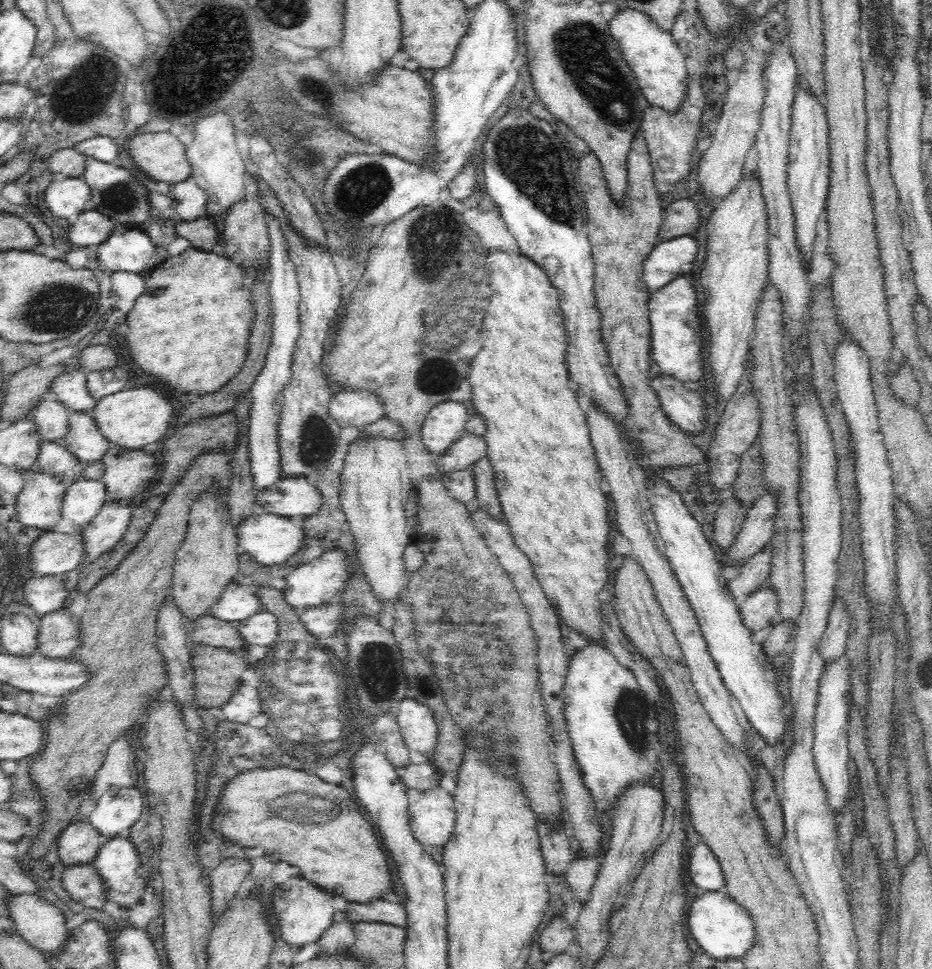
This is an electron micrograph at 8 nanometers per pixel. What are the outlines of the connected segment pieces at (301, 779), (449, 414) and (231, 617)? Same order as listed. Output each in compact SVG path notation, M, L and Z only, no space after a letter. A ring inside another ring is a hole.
M276 766L276 768L250 768L232 776L224 788L216 792L216 802L212 800L212 831L228 843L242 848L258 848L272 861L287 862L298 869L298 876L308 882L326 889L336 897L348 902L368 903L382 899L383 894L392 888L390 877L391 861L382 848L380 838L370 820L358 811L353 794L340 784L334 786L310 776L294 766Z
M444 401L428 412L422 428L422 439L430 453L442 455L463 435L472 412L465 405Z
M230 583L224 587L220 598L212 604L208 614L218 620L231 623L234 627L262 610L258 597L247 586Z

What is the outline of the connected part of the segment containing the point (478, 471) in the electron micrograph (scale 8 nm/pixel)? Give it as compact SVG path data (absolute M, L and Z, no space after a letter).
M483 457L471 466L471 471L475 481L476 497L473 506L495 521L502 521L504 515L497 496L494 473L490 460Z

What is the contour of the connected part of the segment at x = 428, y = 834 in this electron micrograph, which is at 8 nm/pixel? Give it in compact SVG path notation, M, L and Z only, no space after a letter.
M442 787L420 793L420 798L409 803L411 831L424 848L442 848L450 840L455 824L455 804Z

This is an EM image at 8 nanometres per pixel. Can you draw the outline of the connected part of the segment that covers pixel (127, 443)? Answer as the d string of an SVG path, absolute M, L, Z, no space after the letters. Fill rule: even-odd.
M131 385L116 394L104 396L90 412L98 431L106 437L110 446L140 450L147 444L158 444L164 438L170 428L170 420L173 420L174 407L164 392L154 388L134 388Z

